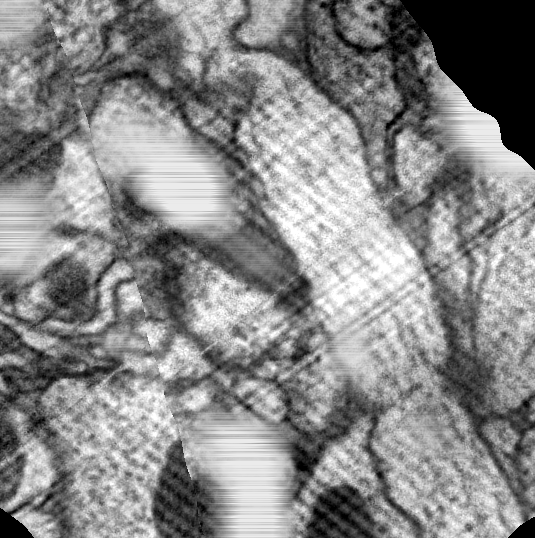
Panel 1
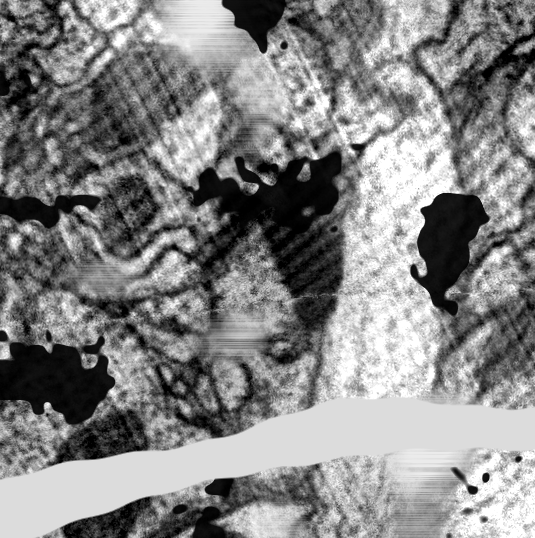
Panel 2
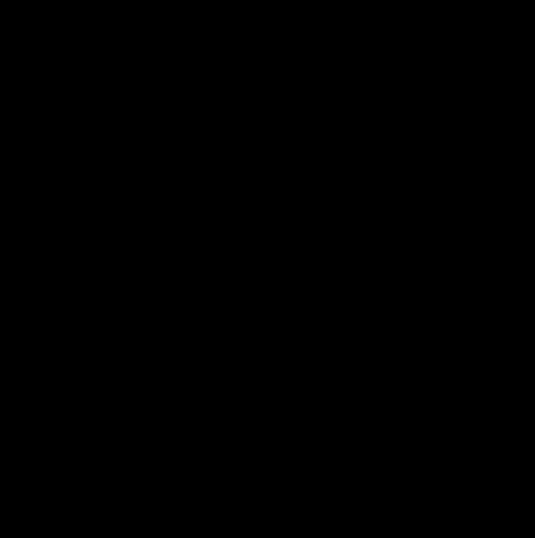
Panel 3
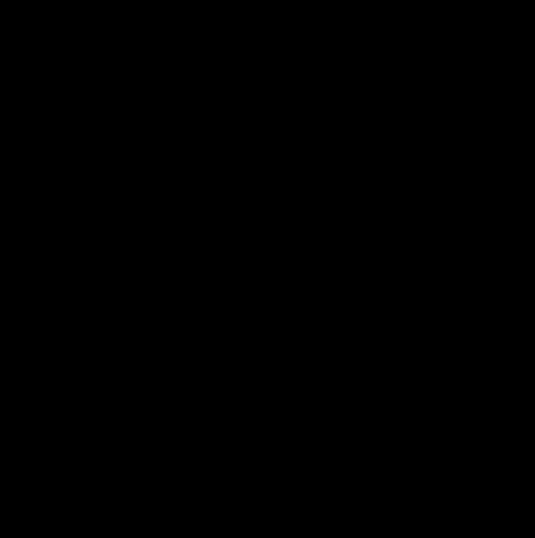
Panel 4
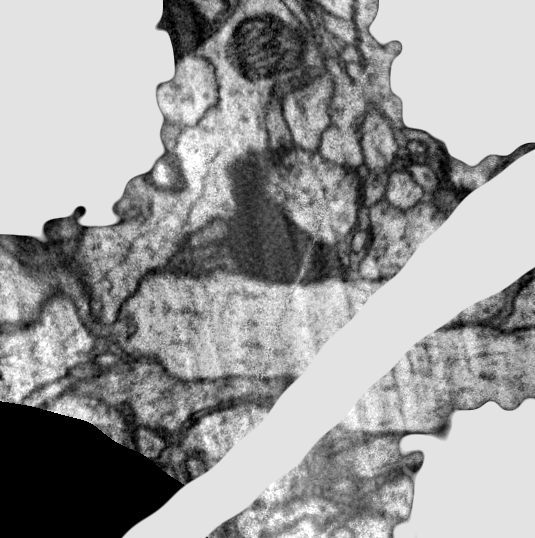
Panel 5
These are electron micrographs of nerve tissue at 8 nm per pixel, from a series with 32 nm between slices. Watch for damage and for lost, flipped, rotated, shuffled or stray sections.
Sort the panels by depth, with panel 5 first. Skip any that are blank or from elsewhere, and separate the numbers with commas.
5, 2, 1

